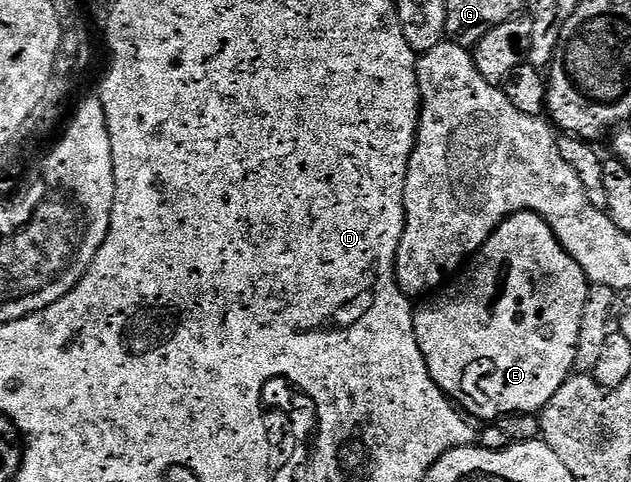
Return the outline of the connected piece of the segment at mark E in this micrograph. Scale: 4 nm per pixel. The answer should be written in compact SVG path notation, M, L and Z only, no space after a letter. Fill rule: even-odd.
M523 213L513 214L499 223L492 236L481 245L481 249L473 255L468 265L460 271L459 277L453 281L450 281L444 288L438 289L432 296L426 297L420 303L422 306L413 310L413 335L425 361L425 367L429 369L429 375L433 377L433 382L445 393L446 398L456 403L470 419L482 418L485 422L493 422L497 418L497 422L506 416L536 415L549 403L551 396L559 392L559 388L571 377L578 363L577 341L583 320L583 304L587 300L590 287L585 273L557 241L553 229L538 214Z

